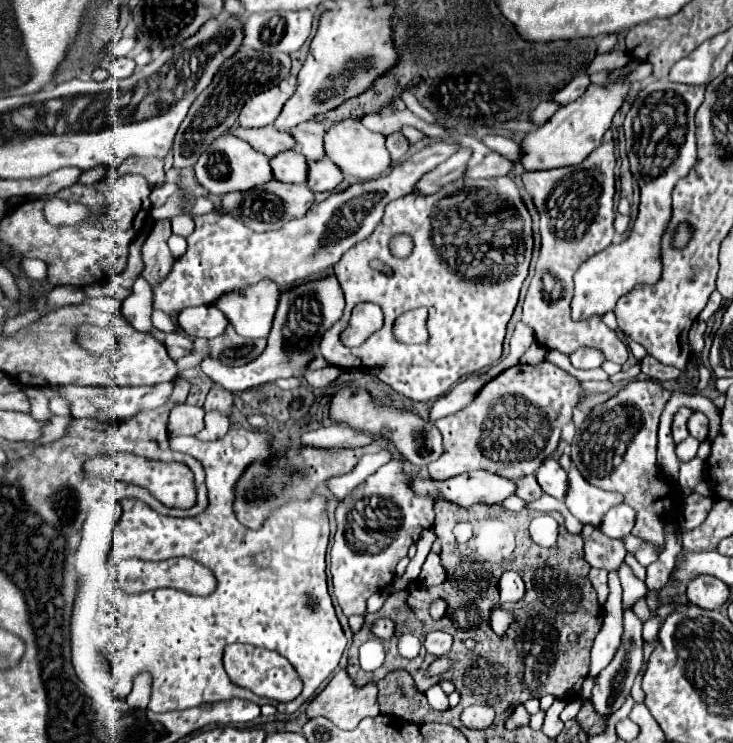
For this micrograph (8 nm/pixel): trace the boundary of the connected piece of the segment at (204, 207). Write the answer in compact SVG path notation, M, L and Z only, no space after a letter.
M194 197L194 199L190 199L190 201L196 201L196 205L194 205L194 215L198 215L198 213L209 213L214 209L222 213L222 209L216 208L206 197Z

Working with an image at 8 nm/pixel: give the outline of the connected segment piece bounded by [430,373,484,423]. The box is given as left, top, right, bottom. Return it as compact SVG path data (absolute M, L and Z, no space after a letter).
M472 373L464 381L456 383L444 397L434 401L434 405L430 409L430 423L434 423L440 417L446 417L450 413L456 413L456 411L464 409L466 403L472 401L482 387L484 387L482 373Z

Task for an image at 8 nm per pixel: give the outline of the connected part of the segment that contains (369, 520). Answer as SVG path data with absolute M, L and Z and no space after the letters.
M398 459L382 465L336 507L338 531L330 551L330 573L334 595L346 617L366 611L368 597L392 583L398 561L406 557L408 547L418 541L420 533L434 523L432 499L416 497L408 489L402 465Z

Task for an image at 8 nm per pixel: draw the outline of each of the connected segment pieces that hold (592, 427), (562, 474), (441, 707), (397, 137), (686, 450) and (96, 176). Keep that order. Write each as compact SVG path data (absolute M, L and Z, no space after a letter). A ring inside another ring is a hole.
M636 379L622 387L606 403L596 405L590 415L580 423L572 441L572 463L584 479L600 489L618 491L636 511L636 525L632 535L664 547L664 525L674 521L676 497L680 489L668 481L656 465L656 431L670 391L654 379ZM640 471L652 471L640 473Z
M554 457L544 459L544 463L540 465L540 469L536 473L536 479L544 493L548 493L556 499L564 499L564 495L568 491L568 475Z
M432 685L430 689L424 691L428 703L436 709L436 711L446 711L448 709L448 695L440 689L440 685Z
M392 133L392 135L386 137L386 147L388 147L388 151L390 151L394 161L400 161L406 155L408 145L410 143L408 143L408 139L402 133Z
M692 437L684 439L680 445L676 445L676 455L678 455L678 459L680 459L680 461L690 461L690 459L696 455L698 445L700 445L698 439L692 439Z
M94 167L94 169L90 169L90 171L82 171L82 175L80 175L80 183L82 185L92 185L92 183L98 183L100 179L104 179L104 175L106 175L106 167Z

